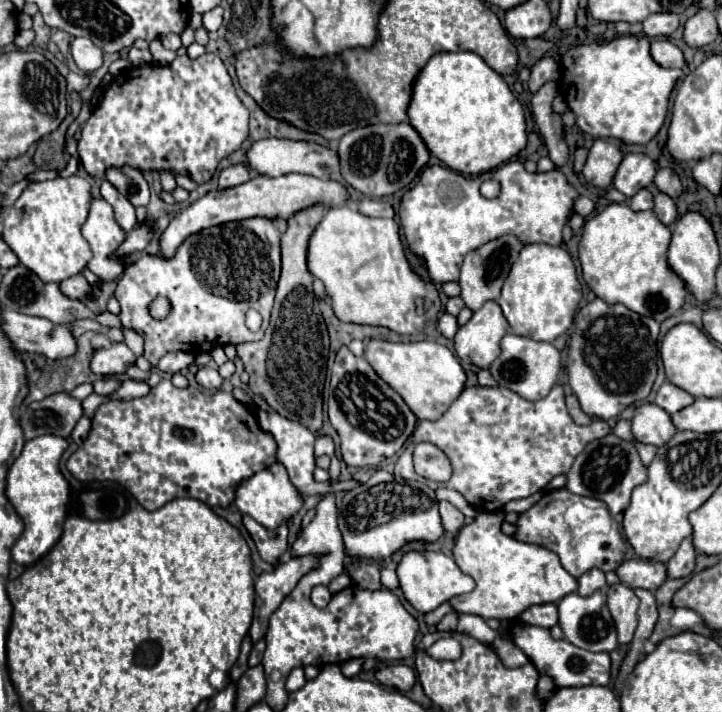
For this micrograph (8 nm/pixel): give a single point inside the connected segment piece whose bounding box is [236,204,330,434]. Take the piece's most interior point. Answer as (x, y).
(287, 367)

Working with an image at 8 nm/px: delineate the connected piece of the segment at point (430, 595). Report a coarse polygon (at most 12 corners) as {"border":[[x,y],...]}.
{"border":[[408,552],[396,572],[422,614],[476,582],[442,552]]}

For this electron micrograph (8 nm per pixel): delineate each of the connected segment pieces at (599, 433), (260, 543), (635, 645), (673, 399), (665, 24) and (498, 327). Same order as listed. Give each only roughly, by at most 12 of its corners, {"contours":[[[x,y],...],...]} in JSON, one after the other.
{"contours":[[[562,386],[530,402],[466,388],[420,420],[396,476],[434,442],[480,512],[566,474],[606,420],[578,426]],[[244,516],[260,558],[278,564],[288,548],[288,524],[268,530]],[[636,588],[640,598],[638,628],[626,660],[622,662],[616,688],[642,656],[644,640],[650,638],[658,620],[656,598]],[[668,380],[656,394],[656,404],[668,414],[694,402],[694,396]],[[652,14],[644,36],[670,36],[678,28],[676,14]],[[490,300],[458,328],[462,362],[488,368],[508,320]]]}

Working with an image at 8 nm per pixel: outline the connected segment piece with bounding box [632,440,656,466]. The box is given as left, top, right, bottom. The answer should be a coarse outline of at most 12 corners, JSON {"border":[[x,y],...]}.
{"border":[[632,440],[644,466],[652,462],[656,446]]}

